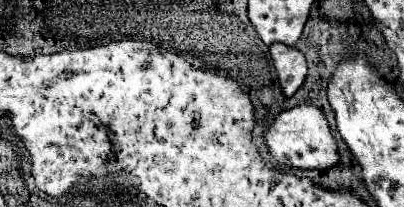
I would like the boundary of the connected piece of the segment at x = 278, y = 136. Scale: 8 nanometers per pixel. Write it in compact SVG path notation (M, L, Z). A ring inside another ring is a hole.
M308 104L280 112L276 120L270 124L270 128L264 132L264 142L270 150L270 156L276 162L300 170L316 170L316 168L326 170L336 166L340 160L336 142L328 128L328 120L316 106L308 106Z

